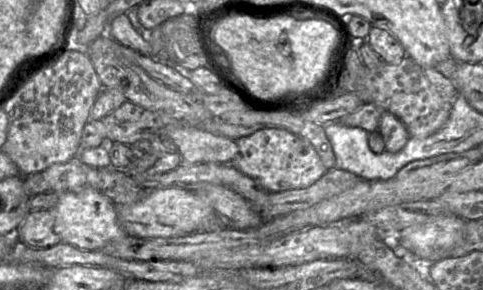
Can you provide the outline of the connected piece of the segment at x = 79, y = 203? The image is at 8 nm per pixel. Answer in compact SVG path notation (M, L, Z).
M93 188L62 194L52 210L55 215L55 231L60 236L61 242L83 250L101 250L109 243L127 235L119 224L116 205Z

